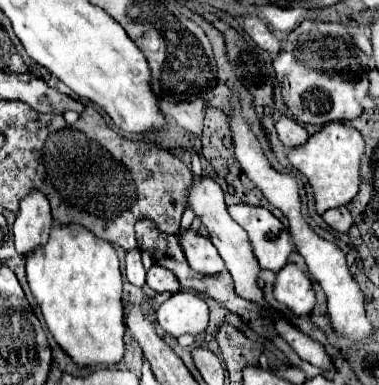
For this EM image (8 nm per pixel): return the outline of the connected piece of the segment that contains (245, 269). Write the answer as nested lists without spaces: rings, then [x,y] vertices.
[[[205,177],[201,183],[193,183],[193,187],[191,187],[191,191],[189,191],[187,205],[193,207],[195,215],[197,215],[197,217],[203,221],[203,225],[207,227],[213,245],[219,249],[219,253],[221,253],[221,257],[223,257],[223,261],[225,261],[225,267],[227,267],[227,271],[229,271],[231,277],[233,277],[235,291],[237,291],[243,299],[249,299],[249,301],[257,303],[261,309],[269,309],[269,303],[265,301],[263,291],[261,291],[261,287],[257,285],[257,275],[259,275],[259,269],[261,269],[261,267],[259,267],[257,257],[255,257],[255,253],[253,253],[253,249],[251,249],[251,241],[249,241],[247,233],[231,219],[231,215],[229,215],[229,211],[227,211],[227,205],[225,205],[225,201],[223,201],[223,191],[221,191],[221,187],[219,187],[213,179],[209,179],[209,177]]]

